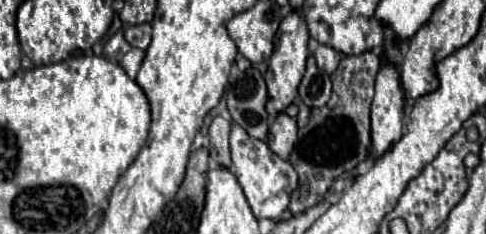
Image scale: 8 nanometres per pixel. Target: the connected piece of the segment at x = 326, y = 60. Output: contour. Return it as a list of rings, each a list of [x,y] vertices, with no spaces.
[[[319,45],[313,55],[315,55],[315,61],[317,61],[317,67],[321,71],[329,73],[329,75],[337,69],[337,65],[341,61],[341,55],[333,47],[327,47],[327,45]]]

